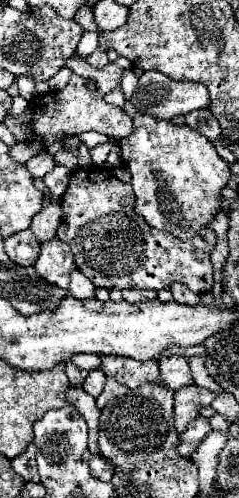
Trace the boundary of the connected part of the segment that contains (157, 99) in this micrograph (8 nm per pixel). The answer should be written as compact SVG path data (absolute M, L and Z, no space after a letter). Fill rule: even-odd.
M149 70L149 72L141 74L141 78L133 90L131 102L137 108L137 112L141 112L141 114L151 114L153 118L161 118L161 120L171 120L177 114L187 114L191 110L207 108L209 106L209 92L205 90L203 84L177 82L157 70Z

